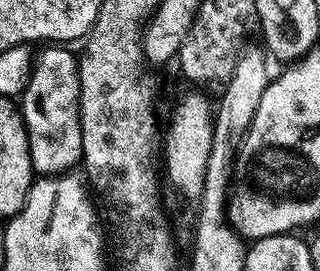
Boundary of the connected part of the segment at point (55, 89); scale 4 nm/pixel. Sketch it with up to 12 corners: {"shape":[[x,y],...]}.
{"shape":[[63,45],[33,59],[21,94],[31,170],[83,157],[79,61]]}

